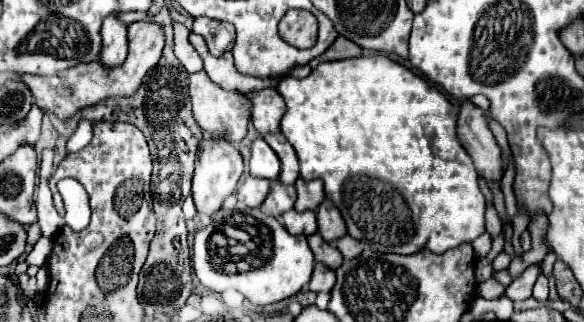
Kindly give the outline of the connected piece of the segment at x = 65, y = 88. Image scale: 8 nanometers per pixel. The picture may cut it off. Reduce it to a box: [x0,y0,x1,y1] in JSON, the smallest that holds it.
[19,22,165,118]

